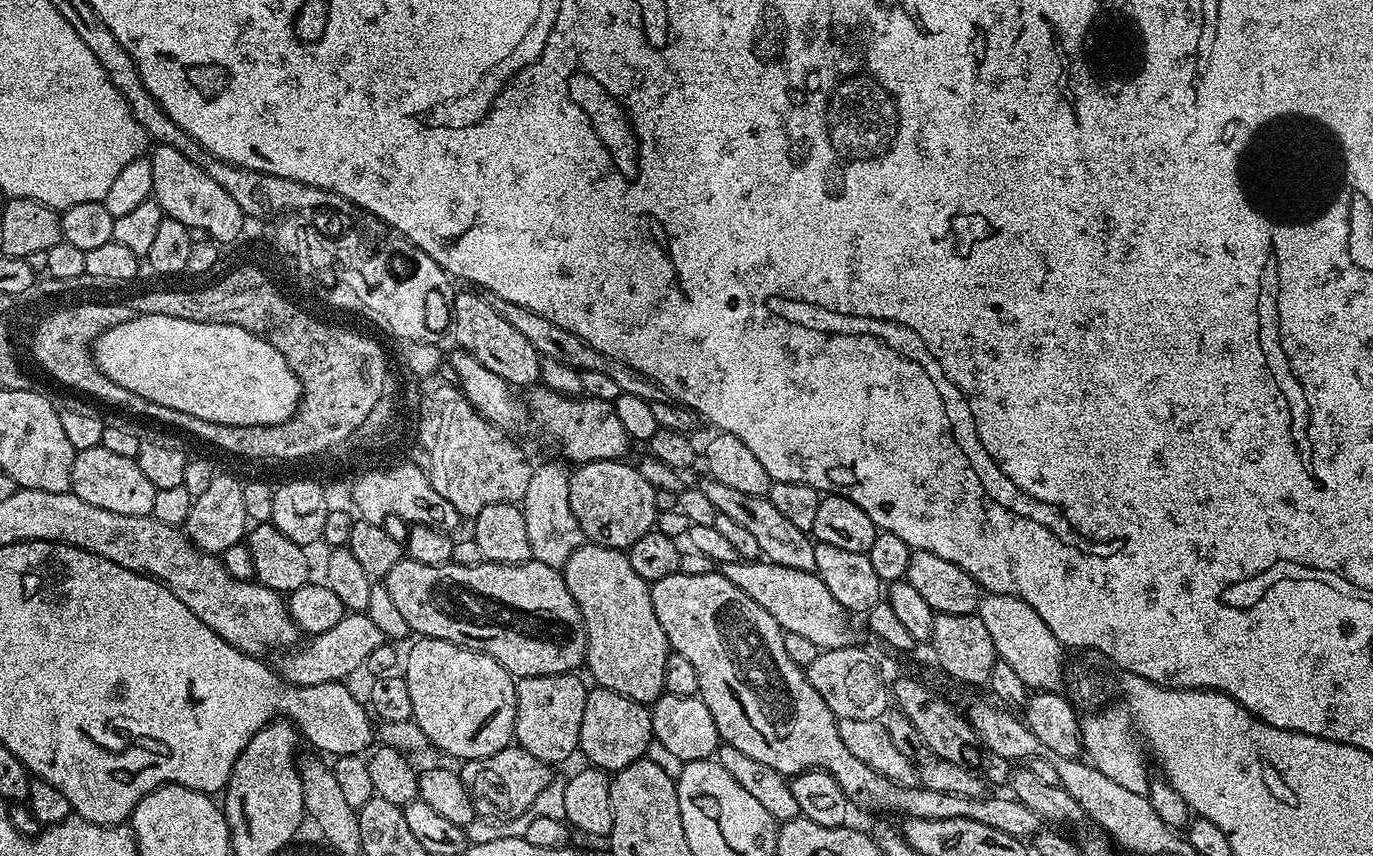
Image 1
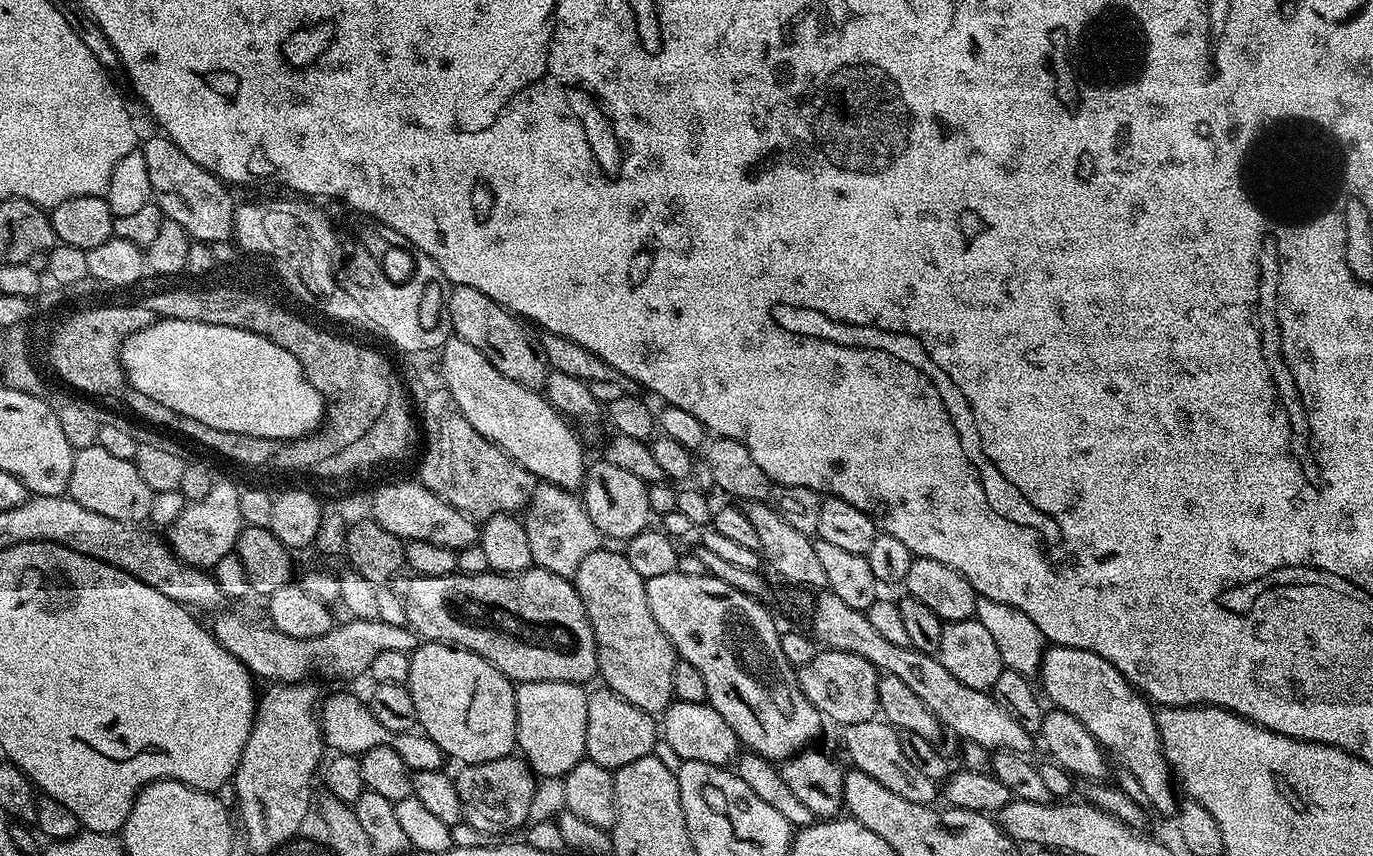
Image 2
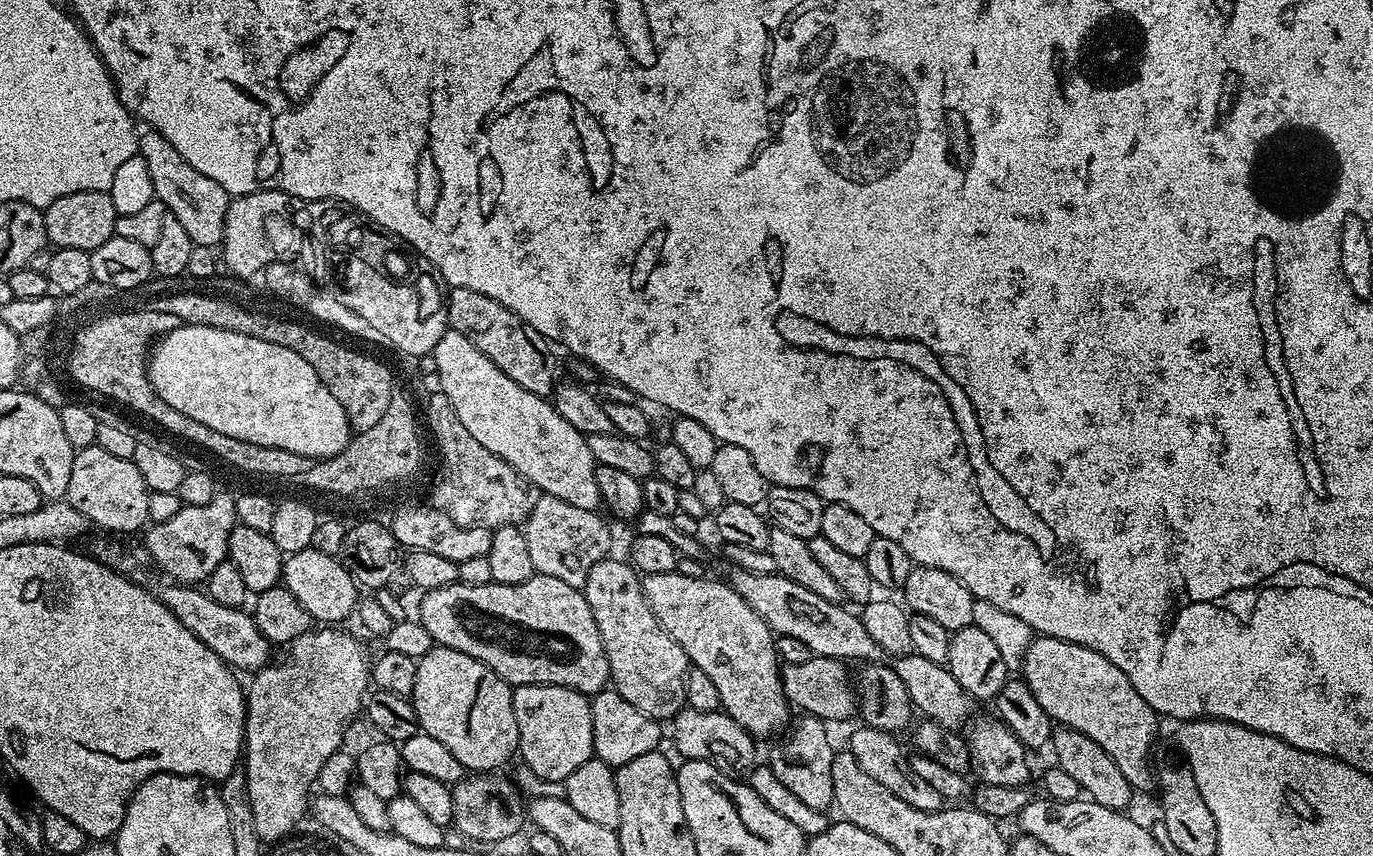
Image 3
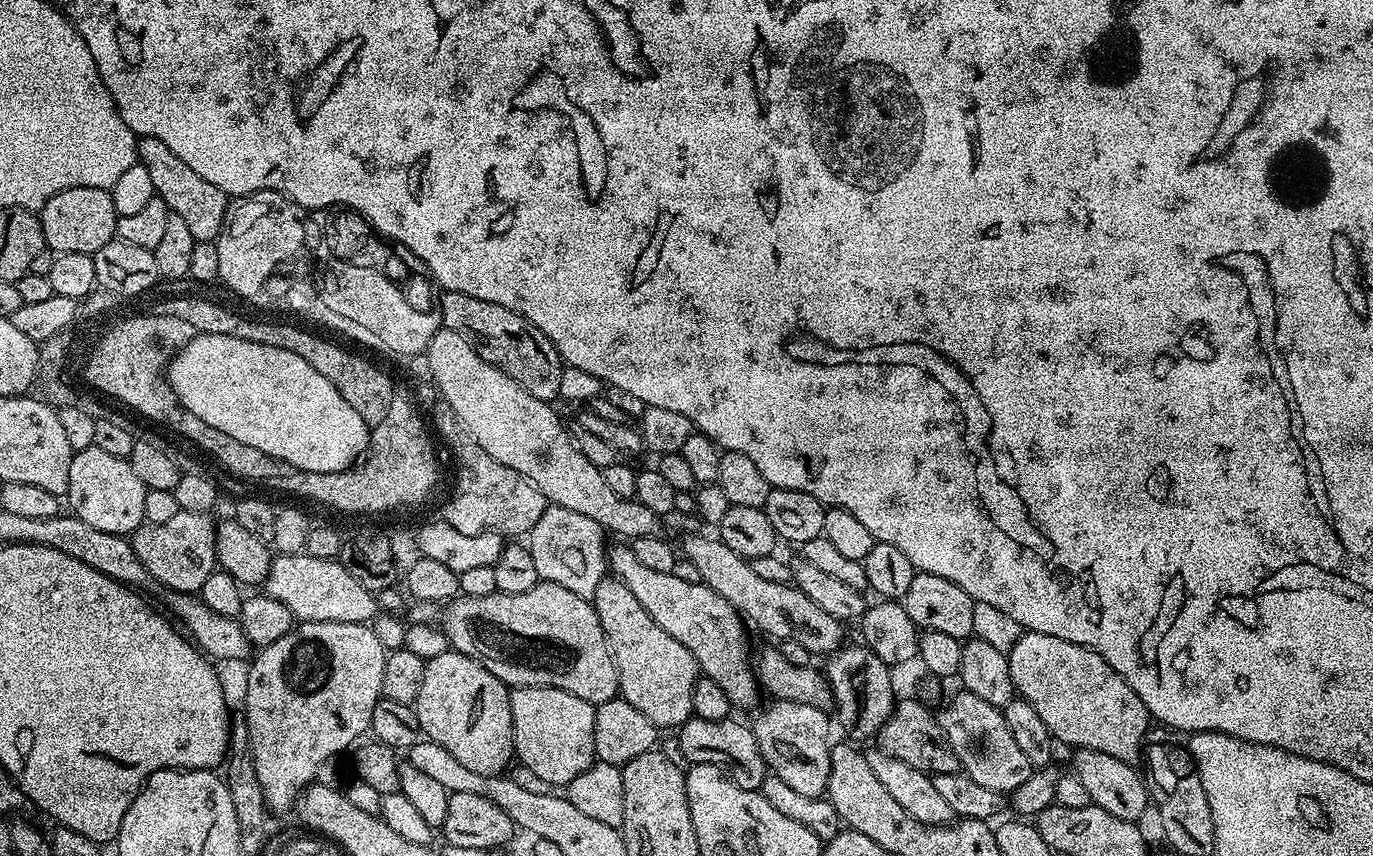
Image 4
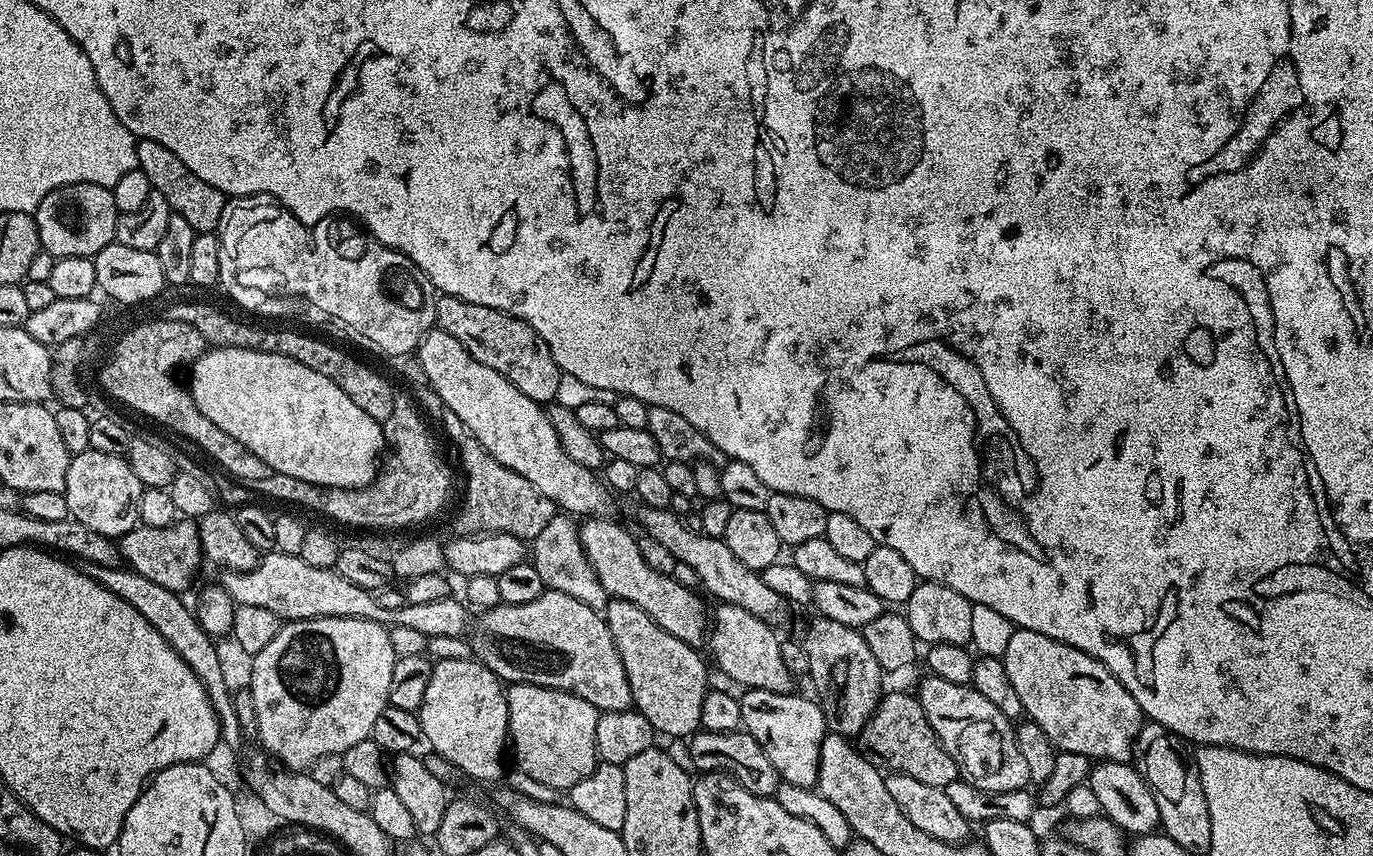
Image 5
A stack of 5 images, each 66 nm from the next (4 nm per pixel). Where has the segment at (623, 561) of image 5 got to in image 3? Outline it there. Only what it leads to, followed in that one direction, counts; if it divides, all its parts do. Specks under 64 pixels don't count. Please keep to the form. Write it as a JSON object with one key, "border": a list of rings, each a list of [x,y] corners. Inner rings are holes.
{"border":[[[675,571],[670,574],[644,576],[640,585],[646,602],[654,618],[658,618],[662,630],[666,630],[666,634],[670,634],[670,638],[674,638],[674,642],[682,646],[691,667],[706,670],[707,676],[714,681],[724,713],[734,718],[734,722],[738,722],[738,726],[745,728],[753,738],[772,735],[775,737],[783,733],[790,724],[790,703],[780,677],[782,661],[776,654],[776,636],[768,624],[762,622],[762,618],[758,618],[752,607],[732,589],[732,585],[723,579],[720,580],[686,578],[686,574]]]}

